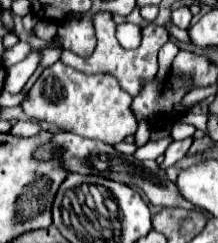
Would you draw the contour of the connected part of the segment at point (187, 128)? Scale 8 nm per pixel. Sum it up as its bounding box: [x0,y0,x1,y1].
[171,123,196,140]

